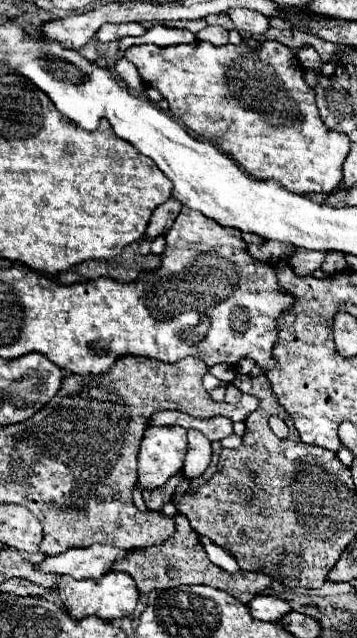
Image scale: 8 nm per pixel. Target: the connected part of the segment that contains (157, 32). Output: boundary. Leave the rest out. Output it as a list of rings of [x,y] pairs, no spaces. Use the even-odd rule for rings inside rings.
[[[161,24],[149,28],[143,36],[127,36],[119,40],[119,50],[127,50],[135,44],[157,44],[157,46],[173,46],[173,44],[189,44],[197,42],[195,34],[189,30],[177,30],[177,28],[165,28]]]

